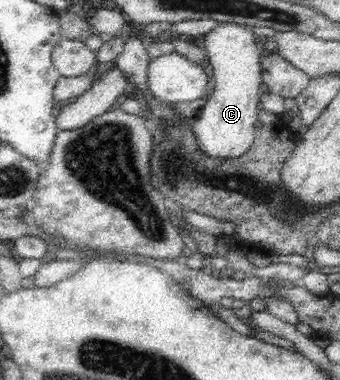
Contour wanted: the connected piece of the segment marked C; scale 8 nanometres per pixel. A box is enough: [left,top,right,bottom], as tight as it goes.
[194,22,265,157]

